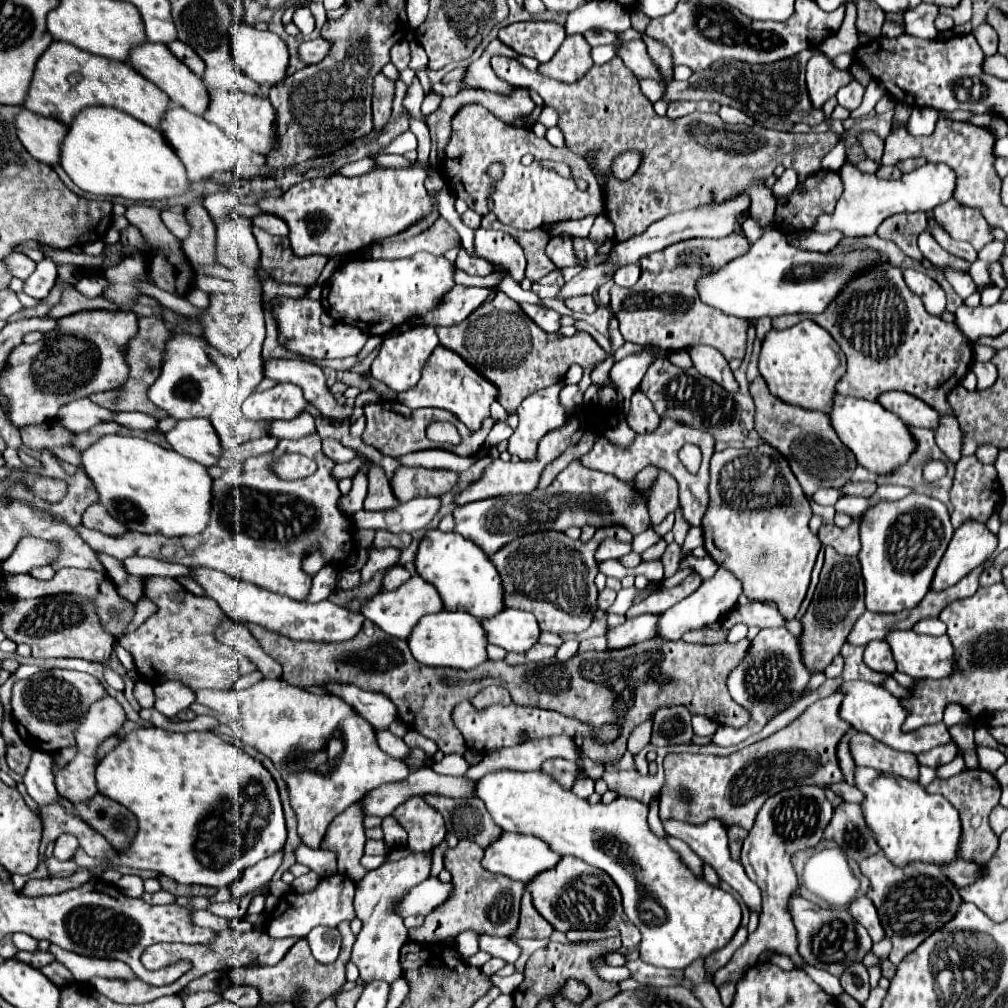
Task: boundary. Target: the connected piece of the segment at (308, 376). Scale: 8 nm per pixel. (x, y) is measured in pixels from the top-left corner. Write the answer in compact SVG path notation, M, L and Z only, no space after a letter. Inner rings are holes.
M271 361L265 365L265 377L275 379L279 383L299 385L305 393L305 399L325 417L339 419L349 423L353 415L353 407L341 405L335 401L329 391L321 367L309 361Z

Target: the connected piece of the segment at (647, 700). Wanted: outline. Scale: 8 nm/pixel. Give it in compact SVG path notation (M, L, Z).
M365 621L361 631L341 643L317 643L295 641L283 635L273 635L265 627L247 625L261 649L271 655L283 669L283 679L291 685L313 687L327 683L351 683L365 691L377 691L387 695L395 707L397 717L421 735L433 739L443 753L465 755L465 741L461 731L451 723L451 711L457 703L473 699L481 689L499 685L511 693L513 703L553 709L571 719L599 727L615 723L621 727L619 737L613 741L613 751L603 753L603 743L595 739L583 739L583 753L603 765L617 761L627 749L627 737L635 725L649 719L659 707L685 705L691 715L707 715L719 725L741 727L749 721L749 713L741 709L725 687L725 679L733 667L743 659L749 641L719 643L719 645L691 645L685 641L667 641L653 637L633 647L585 651L567 661L545 659L521 665L509 665L505 661L487 659L473 671L457 671L449 667L427 667L413 659L407 641L385 635L373 621Z

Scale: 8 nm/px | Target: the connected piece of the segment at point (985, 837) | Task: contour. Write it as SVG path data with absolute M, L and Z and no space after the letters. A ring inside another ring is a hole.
M967 769L951 779L933 779L927 785L927 791L943 795L961 815L963 833L961 833L957 857L965 859L965 861L975 861L979 865L987 863L997 849L997 837L989 827L989 813L993 811L993 807L997 805L997 801L1001 797L1001 789L999 789L997 779L983 769Z

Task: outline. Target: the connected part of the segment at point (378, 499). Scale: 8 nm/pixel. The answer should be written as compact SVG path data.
M357 451L357 457L361 459L361 465L369 465L367 467L367 481L369 481L369 491L367 491L367 499L365 499L365 509L367 511L381 511L381 509L389 509L395 507L399 501L397 497L391 493L389 487L389 479L383 471L383 467L375 465L367 455Z

